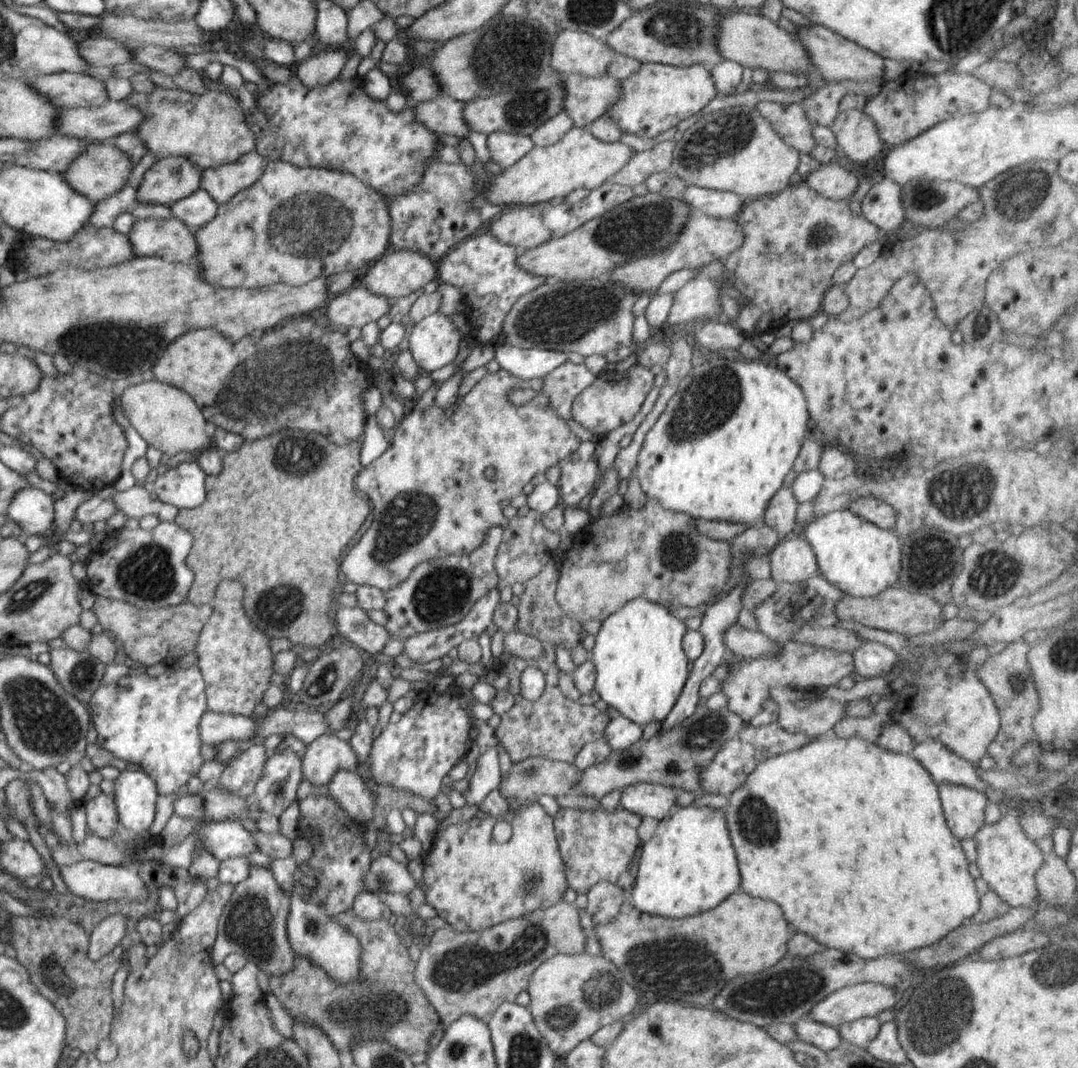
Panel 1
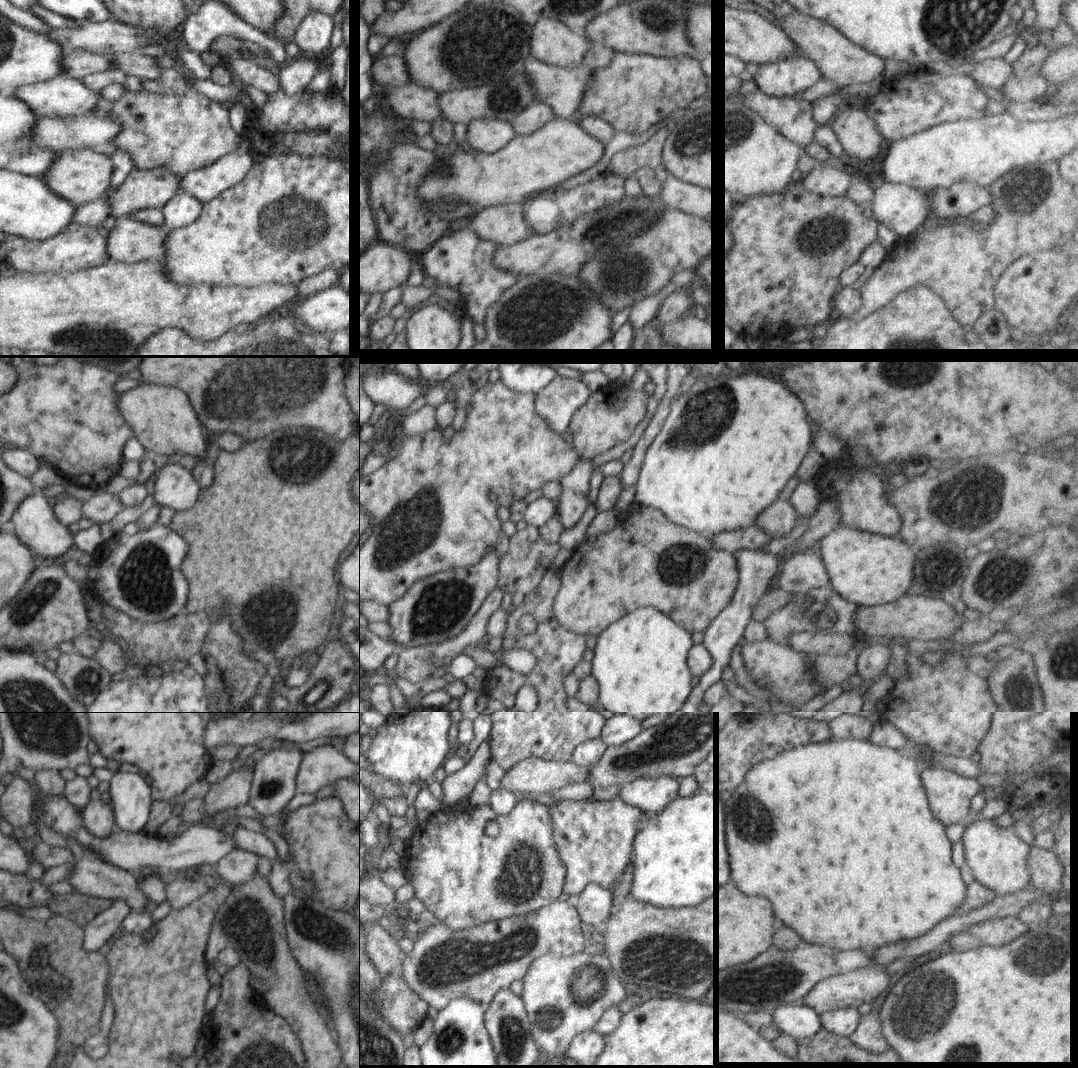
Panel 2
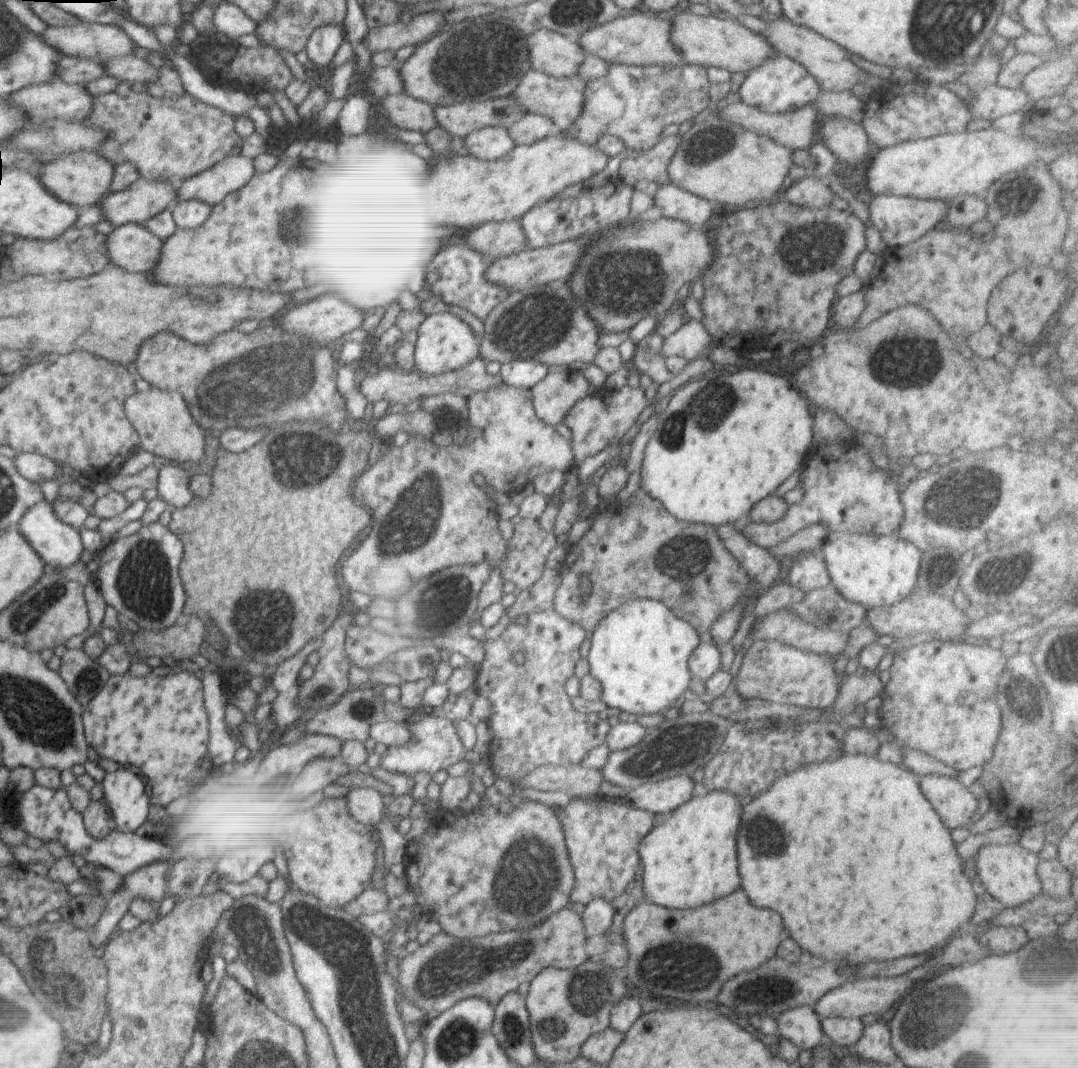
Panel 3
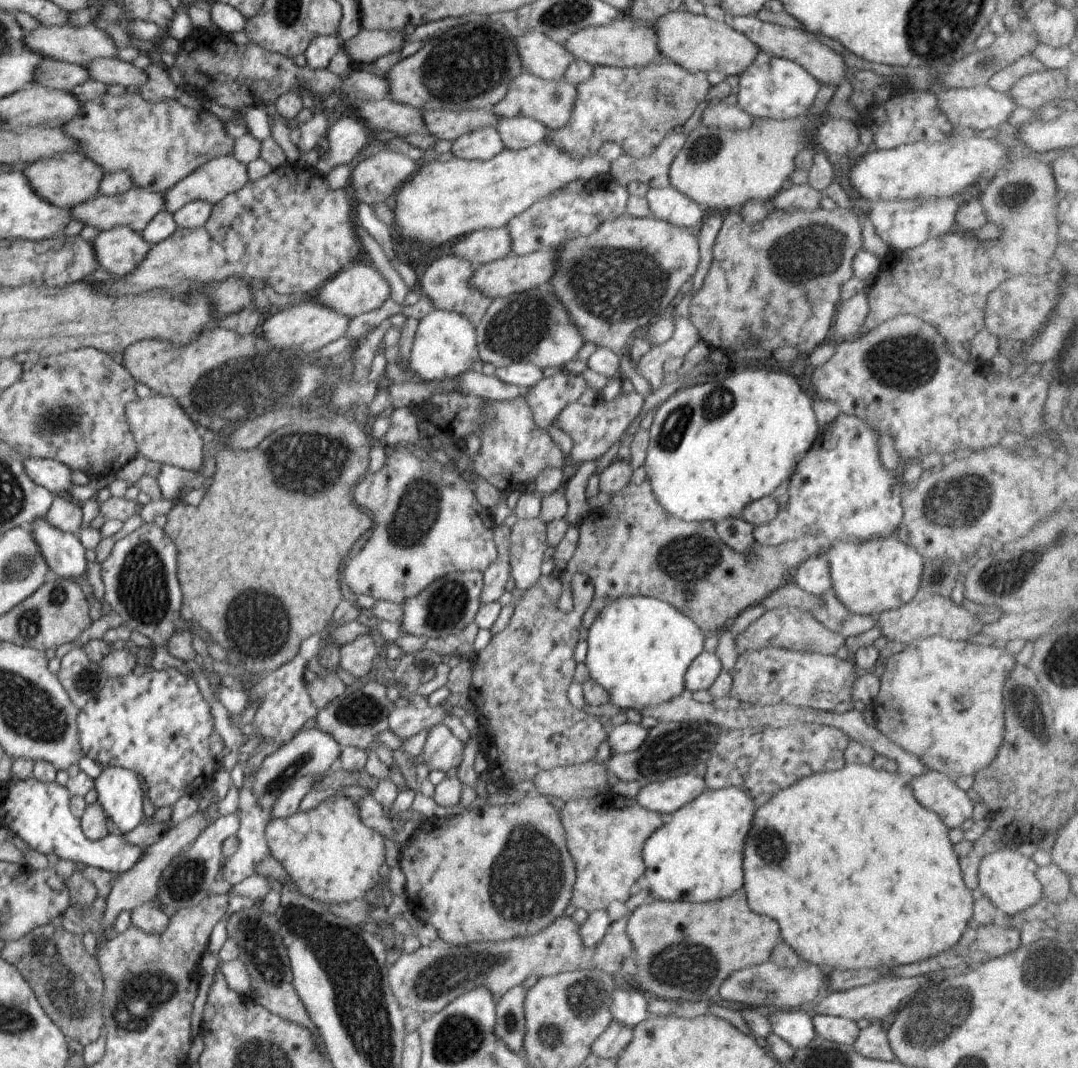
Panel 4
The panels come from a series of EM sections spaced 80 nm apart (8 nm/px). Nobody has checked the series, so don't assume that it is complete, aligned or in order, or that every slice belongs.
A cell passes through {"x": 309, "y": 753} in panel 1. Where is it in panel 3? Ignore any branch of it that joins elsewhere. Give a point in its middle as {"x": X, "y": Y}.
{"x": 322, "y": 772}

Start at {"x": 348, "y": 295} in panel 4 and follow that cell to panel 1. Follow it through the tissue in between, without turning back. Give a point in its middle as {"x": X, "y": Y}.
{"x": 400, "y": 274}

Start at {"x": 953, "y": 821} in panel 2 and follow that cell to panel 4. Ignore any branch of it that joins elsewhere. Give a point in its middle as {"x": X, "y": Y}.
{"x": 952, "y": 804}

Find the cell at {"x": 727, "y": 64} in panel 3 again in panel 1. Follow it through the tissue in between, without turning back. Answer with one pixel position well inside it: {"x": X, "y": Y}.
{"x": 755, "y": 41}

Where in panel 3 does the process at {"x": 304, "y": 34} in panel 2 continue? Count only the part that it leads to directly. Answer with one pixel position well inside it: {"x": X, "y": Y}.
{"x": 324, "y": 43}

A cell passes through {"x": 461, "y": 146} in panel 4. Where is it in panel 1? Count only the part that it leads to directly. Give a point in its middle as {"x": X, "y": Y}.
{"x": 506, "y": 149}

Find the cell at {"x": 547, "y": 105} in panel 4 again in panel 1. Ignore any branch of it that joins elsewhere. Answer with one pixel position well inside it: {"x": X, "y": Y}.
{"x": 587, "y": 98}

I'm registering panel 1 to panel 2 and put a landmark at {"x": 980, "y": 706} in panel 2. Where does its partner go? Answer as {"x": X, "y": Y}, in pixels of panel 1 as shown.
{"x": 977, "y": 705}

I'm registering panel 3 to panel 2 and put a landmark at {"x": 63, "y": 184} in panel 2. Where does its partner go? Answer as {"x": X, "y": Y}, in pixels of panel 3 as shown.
{"x": 74, "y": 185}

